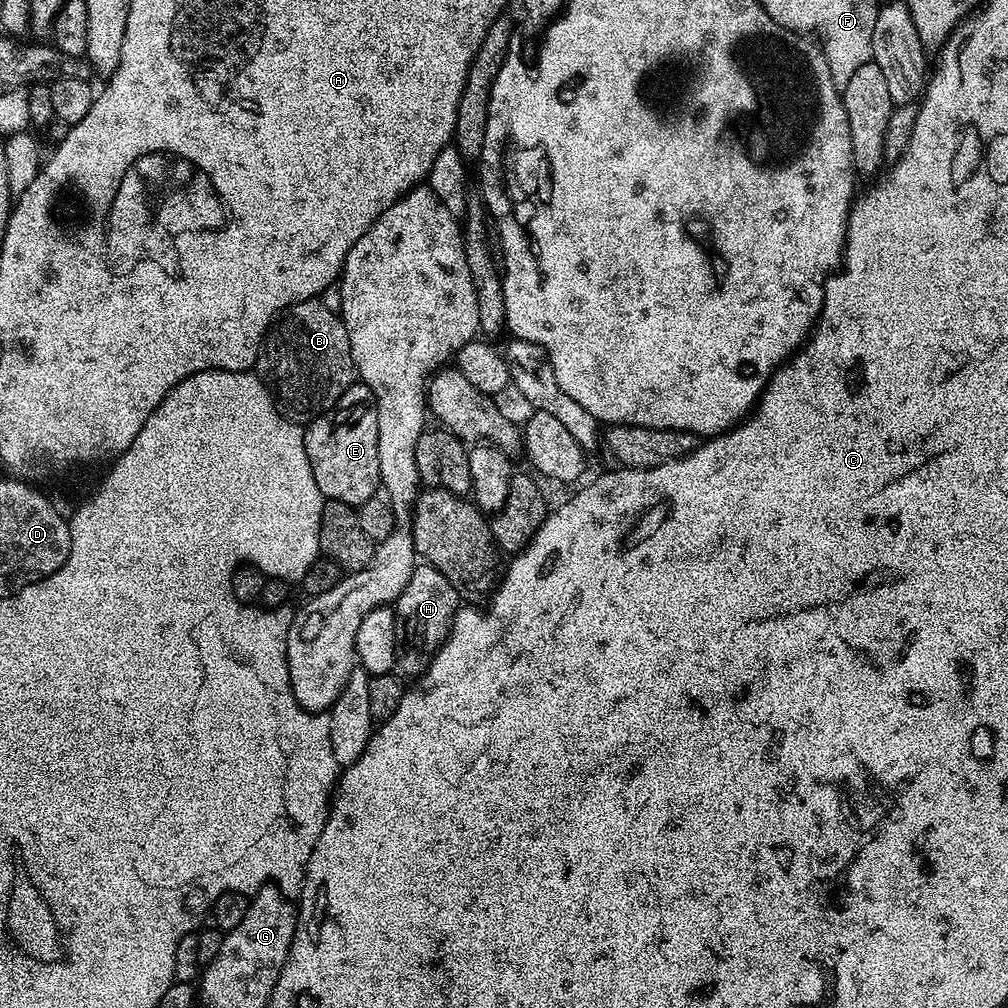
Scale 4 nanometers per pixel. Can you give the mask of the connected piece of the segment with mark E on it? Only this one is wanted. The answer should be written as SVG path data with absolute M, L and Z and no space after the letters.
M351 384L330 411L304 428L304 445L314 470L314 482L318 482L325 500L359 506L377 495L382 484L378 466L378 406L370 386Z

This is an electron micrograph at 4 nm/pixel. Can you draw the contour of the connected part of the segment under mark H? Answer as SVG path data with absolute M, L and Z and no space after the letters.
M427 562L417 563L406 590L397 598L394 605L396 614L396 668L404 678L419 678L428 669L436 651L446 642L452 623L461 607L461 593L445 576Z

